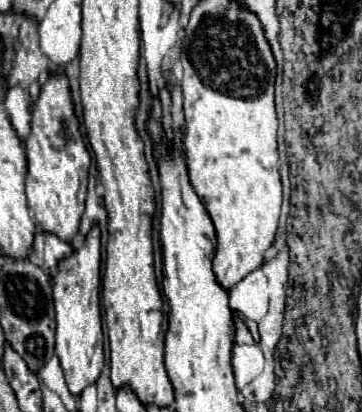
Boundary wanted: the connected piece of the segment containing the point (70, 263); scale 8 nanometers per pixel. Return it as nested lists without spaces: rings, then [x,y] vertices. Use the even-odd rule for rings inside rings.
[[[93,223],[85,237],[85,243],[67,255],[57,265],[57,273],[51,277],[53,303],[57,313],[57,335],[55,353],[61,361],[65,381],[71,395],[79,395],[91,381],[97,381],[103,369],[103,331],[101,331],[101,307],[99,307],[99,287],[101,287],[101,231]]]

